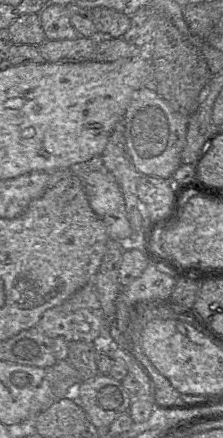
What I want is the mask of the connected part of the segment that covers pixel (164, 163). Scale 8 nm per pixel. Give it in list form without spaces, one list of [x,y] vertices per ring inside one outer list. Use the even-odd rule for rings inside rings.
[[[145,86],[132,94],[124,118],[127,148],[136,170],[142,176],[171,180],[174,172],[182,165],[181,152],[186,145],[189,117],[174,111],[171,106],[158,95],[154,86]]]

